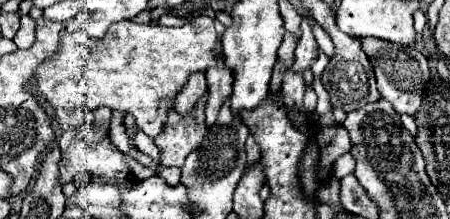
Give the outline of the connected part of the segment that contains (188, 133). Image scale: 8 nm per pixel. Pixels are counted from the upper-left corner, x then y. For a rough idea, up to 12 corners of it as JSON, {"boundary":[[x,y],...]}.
{"boundary":[[207,95],[195,113],[181,119],[169,111],[155,137],[163,167],[181,167],[207,133],[203,115]]}

